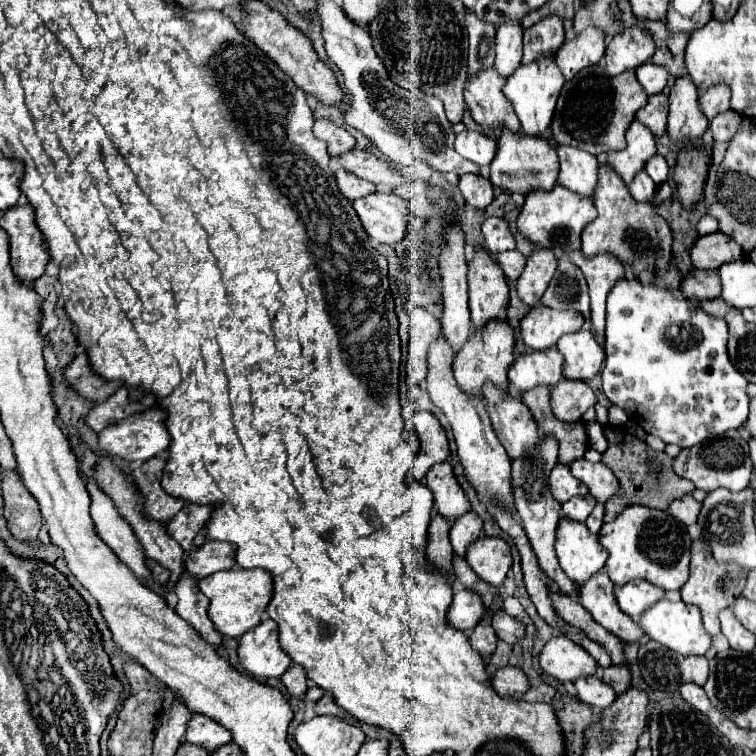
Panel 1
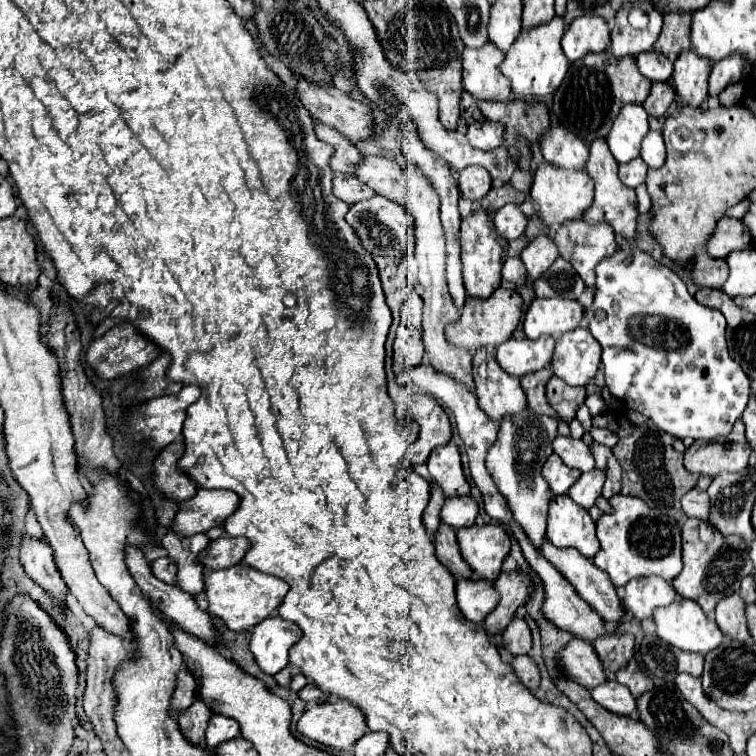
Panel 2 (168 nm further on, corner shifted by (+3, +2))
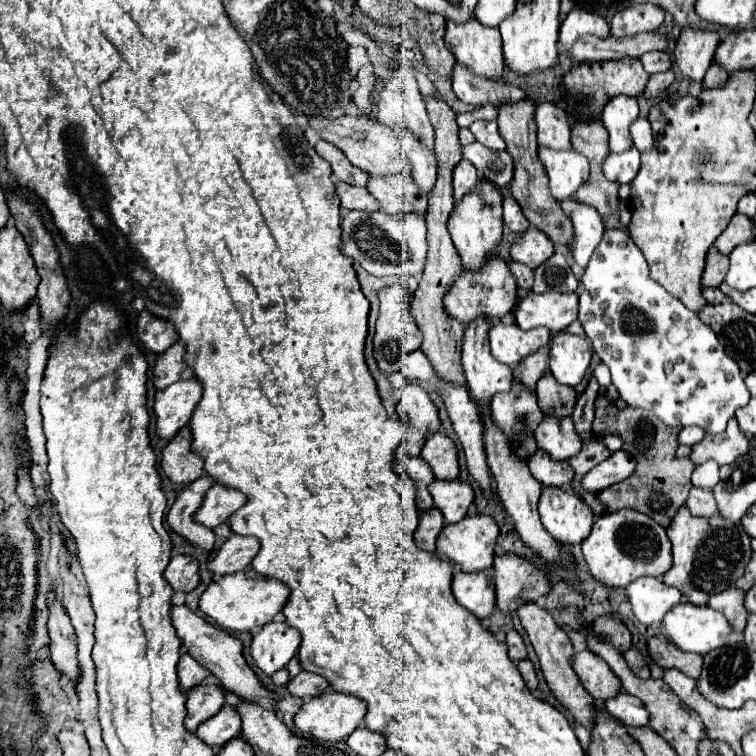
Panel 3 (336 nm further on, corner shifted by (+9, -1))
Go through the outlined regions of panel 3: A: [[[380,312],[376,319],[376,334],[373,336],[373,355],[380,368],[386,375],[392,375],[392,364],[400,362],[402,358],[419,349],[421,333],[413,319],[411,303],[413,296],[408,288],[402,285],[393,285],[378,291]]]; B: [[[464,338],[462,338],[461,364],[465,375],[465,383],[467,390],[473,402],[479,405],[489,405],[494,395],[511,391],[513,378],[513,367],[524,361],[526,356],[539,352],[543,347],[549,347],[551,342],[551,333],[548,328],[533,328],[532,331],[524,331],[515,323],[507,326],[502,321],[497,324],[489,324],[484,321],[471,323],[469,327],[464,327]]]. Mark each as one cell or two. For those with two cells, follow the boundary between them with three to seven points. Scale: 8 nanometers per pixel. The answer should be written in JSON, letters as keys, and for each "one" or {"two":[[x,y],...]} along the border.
{"A":"one","B":{"two":[[491,325],[488,331],[490,353],[502,363],[512,367]]}}

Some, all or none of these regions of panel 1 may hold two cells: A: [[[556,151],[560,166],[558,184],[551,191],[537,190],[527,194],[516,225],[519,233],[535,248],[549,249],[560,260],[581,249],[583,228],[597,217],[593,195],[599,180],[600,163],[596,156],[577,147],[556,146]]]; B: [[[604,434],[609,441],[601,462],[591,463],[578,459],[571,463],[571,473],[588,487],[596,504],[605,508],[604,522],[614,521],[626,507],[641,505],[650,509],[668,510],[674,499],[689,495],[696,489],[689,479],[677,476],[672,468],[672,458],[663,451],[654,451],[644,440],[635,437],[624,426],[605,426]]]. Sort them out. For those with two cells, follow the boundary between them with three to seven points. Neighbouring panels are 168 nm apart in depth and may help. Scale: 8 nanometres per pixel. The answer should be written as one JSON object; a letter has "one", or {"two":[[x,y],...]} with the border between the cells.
{"A":{"two":[[557,184],[565,186],[582,196],[592,198]]},"B":{"two":[[601,462],[616,476],[619,485],[617,493],[605,506]]}}

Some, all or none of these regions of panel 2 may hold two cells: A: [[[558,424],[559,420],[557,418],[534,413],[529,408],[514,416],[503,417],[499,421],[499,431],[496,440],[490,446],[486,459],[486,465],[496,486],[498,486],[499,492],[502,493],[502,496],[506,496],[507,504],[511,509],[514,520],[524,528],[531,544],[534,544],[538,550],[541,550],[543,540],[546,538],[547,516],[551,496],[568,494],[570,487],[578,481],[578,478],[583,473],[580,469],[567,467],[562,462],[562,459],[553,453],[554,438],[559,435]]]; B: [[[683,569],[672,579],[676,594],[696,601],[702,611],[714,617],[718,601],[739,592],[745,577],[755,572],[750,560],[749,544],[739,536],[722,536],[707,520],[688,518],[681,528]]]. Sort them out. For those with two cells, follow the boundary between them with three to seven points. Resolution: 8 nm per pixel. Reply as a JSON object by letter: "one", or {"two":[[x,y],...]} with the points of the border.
{"A":{"two":[[552,451],[541,464],[540,471],[552,494]]},"B":"one"}

